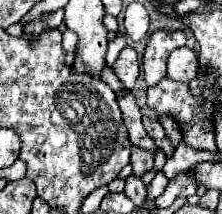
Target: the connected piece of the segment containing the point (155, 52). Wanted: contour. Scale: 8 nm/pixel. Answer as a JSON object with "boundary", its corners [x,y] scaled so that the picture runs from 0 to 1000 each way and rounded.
{"boundary":[[[716,136],[671,164],[653,257],[644,257],[644,360],[662,397],[716,388],[752,350],[743,341],[752,266],[770,257],[770,238],[824,210],[833,210],[833,154],[815,136],[797,145]]]}

